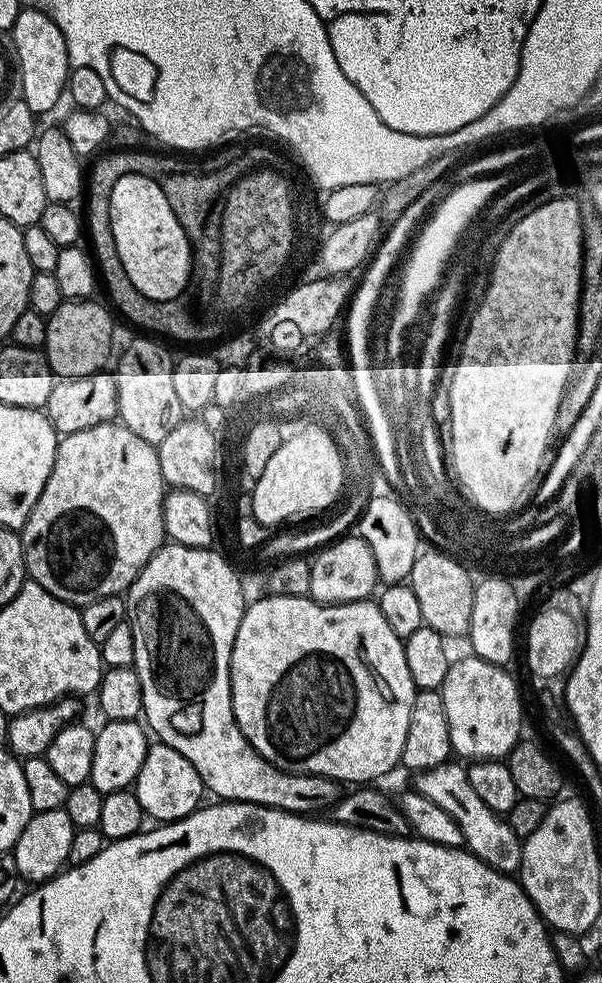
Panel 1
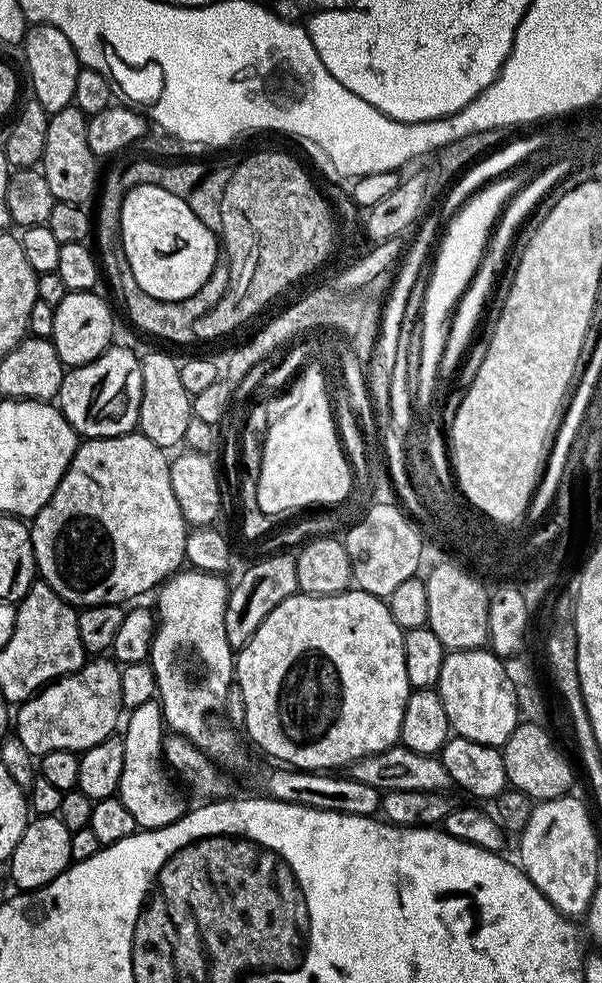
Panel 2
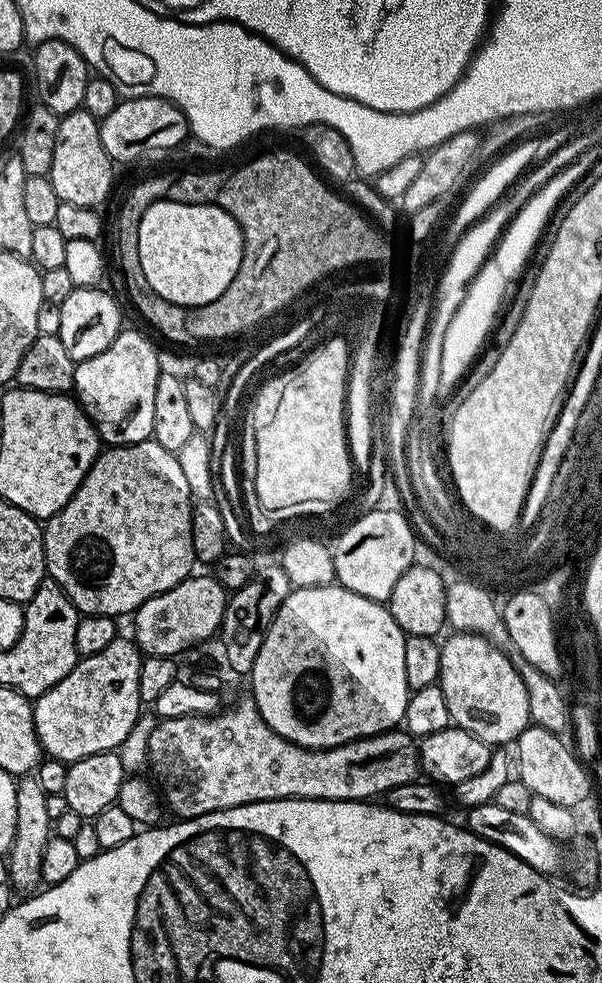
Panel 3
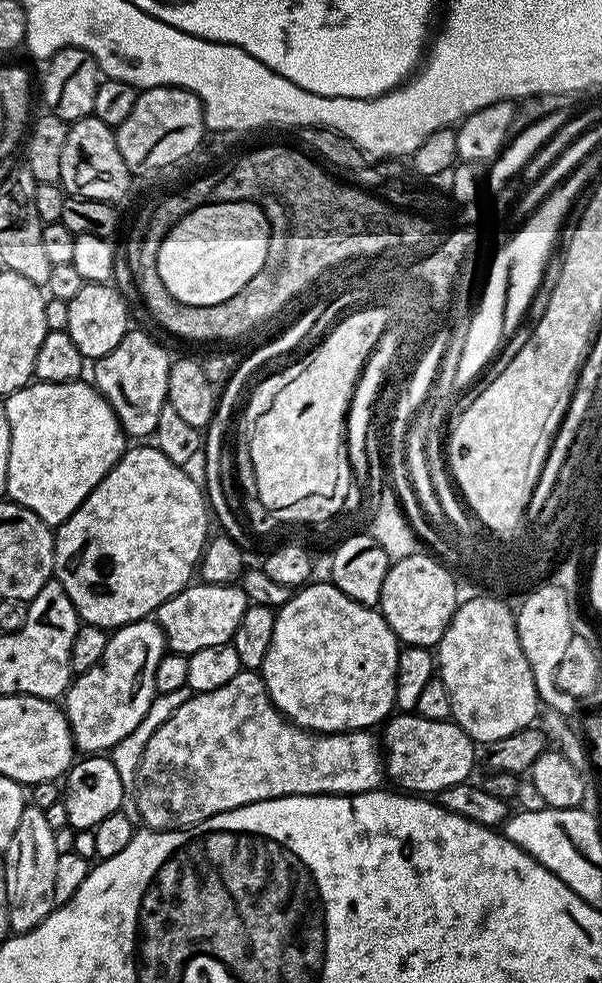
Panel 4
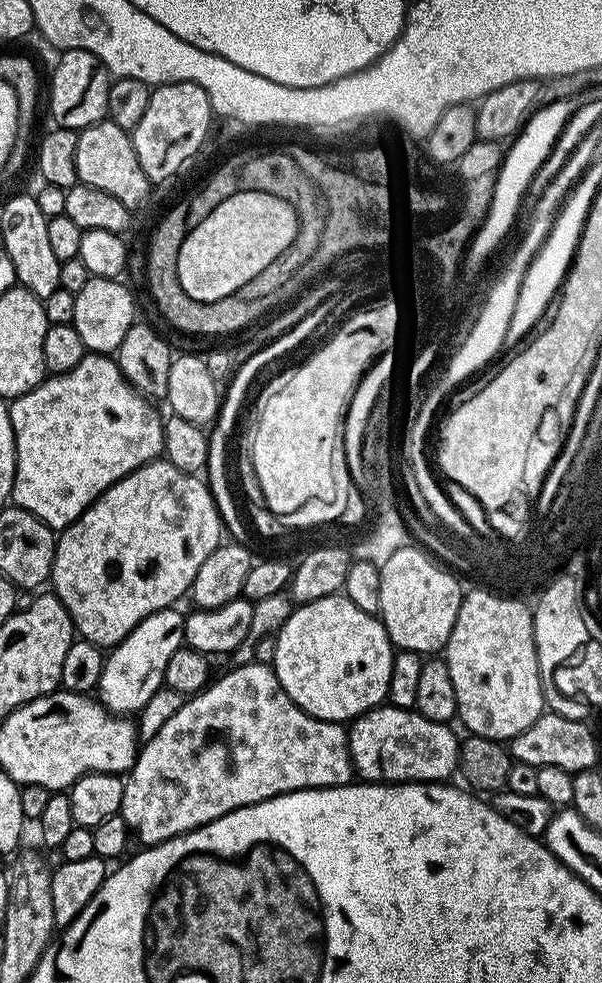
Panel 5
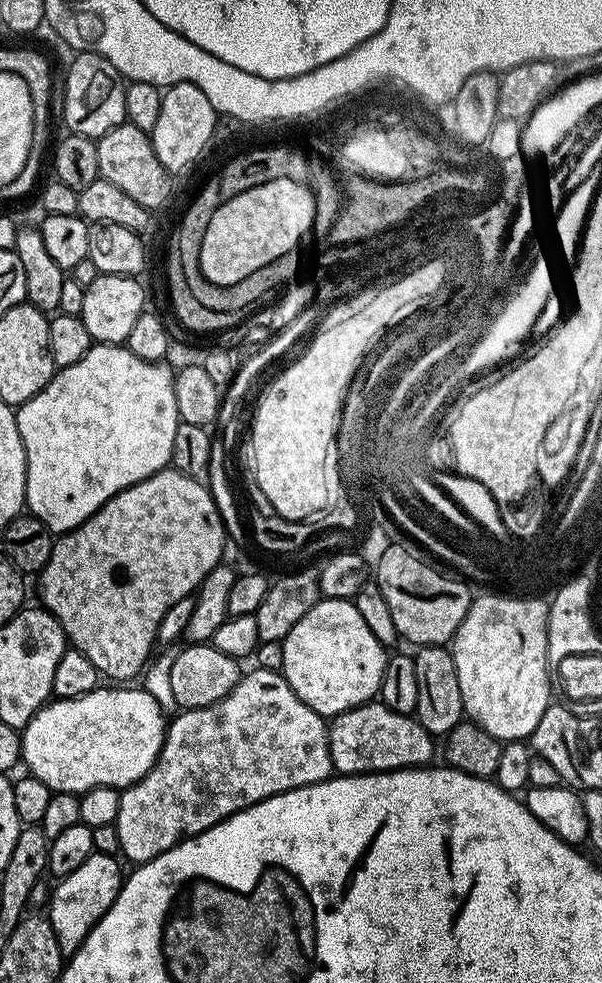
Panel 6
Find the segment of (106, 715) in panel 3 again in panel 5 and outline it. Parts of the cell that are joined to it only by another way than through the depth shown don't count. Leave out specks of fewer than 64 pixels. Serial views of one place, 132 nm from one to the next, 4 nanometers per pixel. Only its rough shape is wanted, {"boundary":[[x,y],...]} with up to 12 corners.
{"boundary":[[173,606],[138,622],[107,653],[98,699],[139,714],[165,687],[184,644]]}

